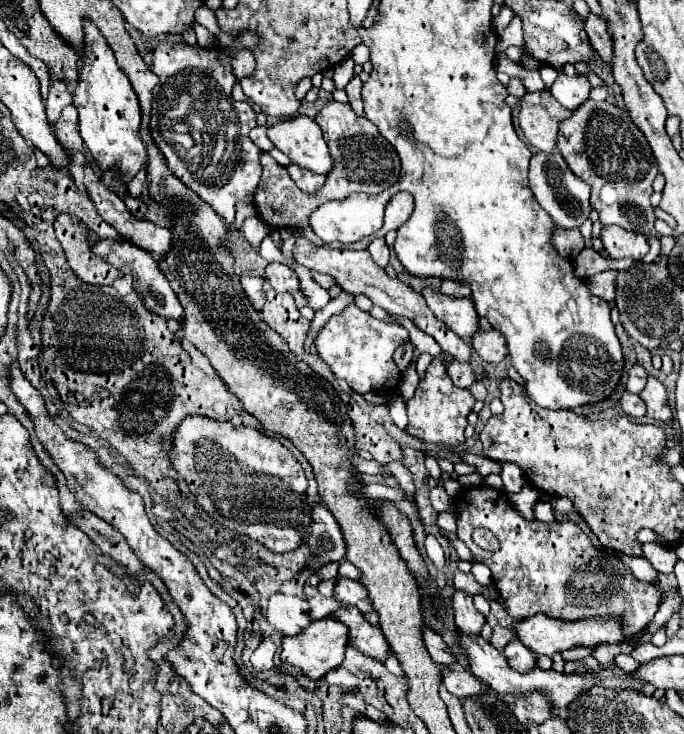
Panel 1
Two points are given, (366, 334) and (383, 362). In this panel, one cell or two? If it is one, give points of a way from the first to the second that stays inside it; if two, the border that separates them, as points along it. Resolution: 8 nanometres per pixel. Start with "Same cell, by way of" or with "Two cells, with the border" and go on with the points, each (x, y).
Same cell, by way of (380, 346)

